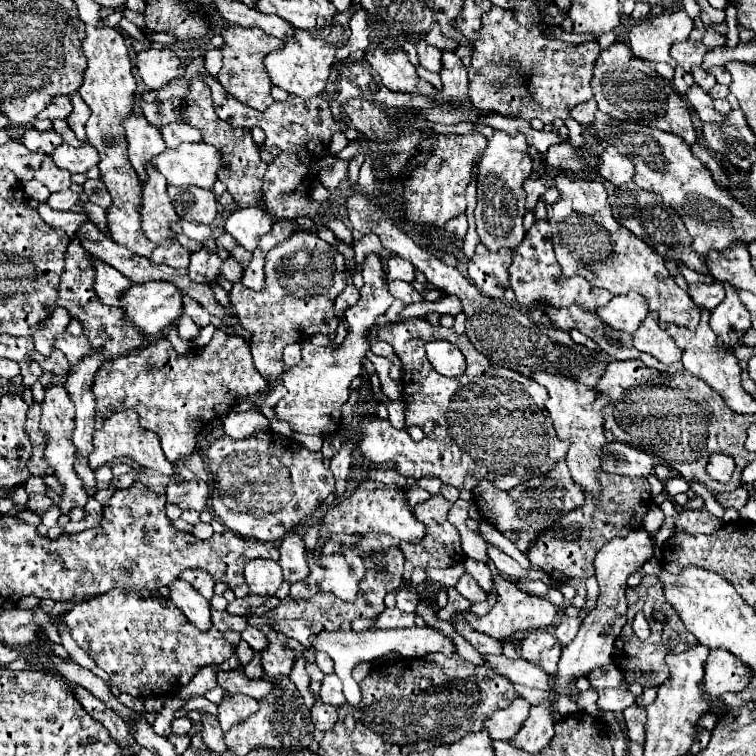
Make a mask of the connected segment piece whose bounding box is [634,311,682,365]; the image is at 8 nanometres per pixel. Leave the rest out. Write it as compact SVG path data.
M652 311L634 333L634 347L656 357L664 365L680 361L682 355L682 349L674 343L674 339L670 339L670 335L658 327L658 315Z

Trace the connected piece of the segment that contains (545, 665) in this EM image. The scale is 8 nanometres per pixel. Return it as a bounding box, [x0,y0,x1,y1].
[540,645,562,675]

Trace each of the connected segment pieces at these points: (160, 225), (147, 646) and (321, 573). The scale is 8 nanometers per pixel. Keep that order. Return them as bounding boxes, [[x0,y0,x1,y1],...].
[[142,165,178,243],[66,589,236,699],[290,549,364,601]]

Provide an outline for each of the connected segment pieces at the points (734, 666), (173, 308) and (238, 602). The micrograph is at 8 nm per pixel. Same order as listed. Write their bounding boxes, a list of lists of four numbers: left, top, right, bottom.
[[704,649,750,699],[120,281,182,337],[226,595,280,615]]

